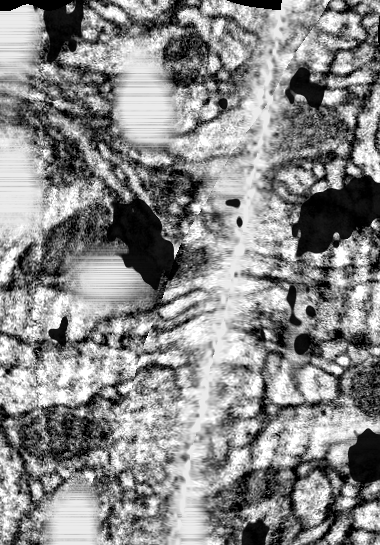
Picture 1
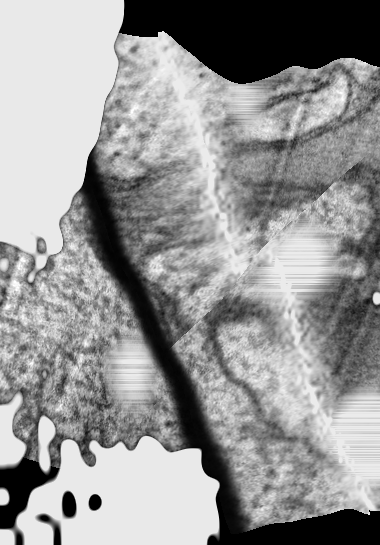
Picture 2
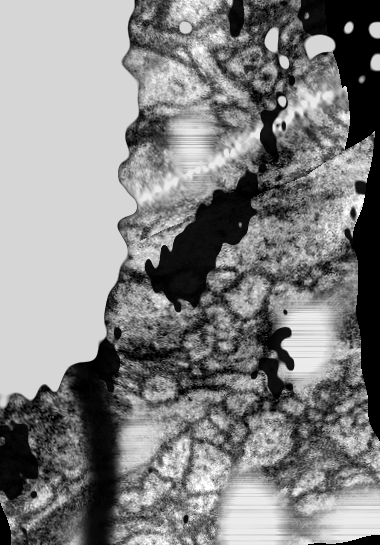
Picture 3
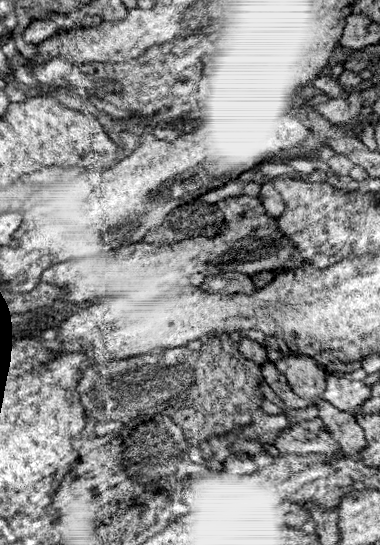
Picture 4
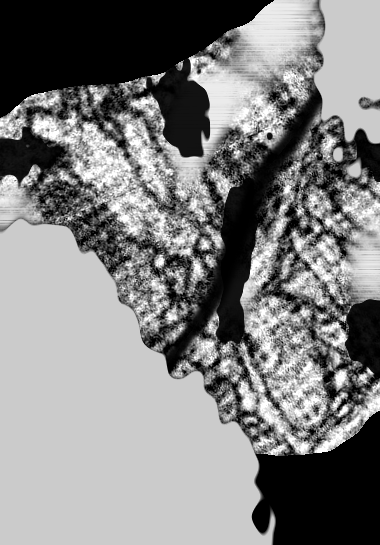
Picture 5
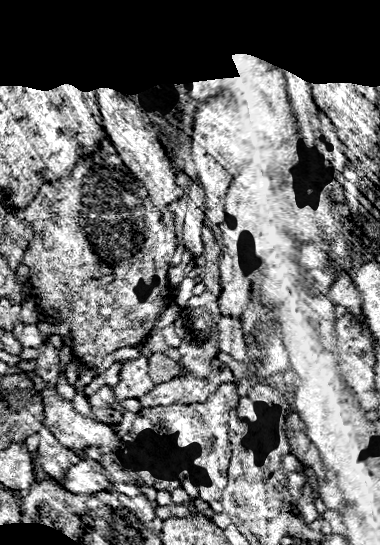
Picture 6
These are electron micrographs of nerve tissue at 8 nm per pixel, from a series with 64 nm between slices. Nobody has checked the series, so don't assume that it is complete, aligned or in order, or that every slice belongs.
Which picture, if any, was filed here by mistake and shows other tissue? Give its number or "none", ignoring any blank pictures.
2

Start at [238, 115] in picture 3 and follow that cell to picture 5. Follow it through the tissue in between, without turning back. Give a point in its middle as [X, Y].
[332, 333]

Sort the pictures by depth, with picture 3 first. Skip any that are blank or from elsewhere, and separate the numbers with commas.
3, 4, 1, 5, 6

